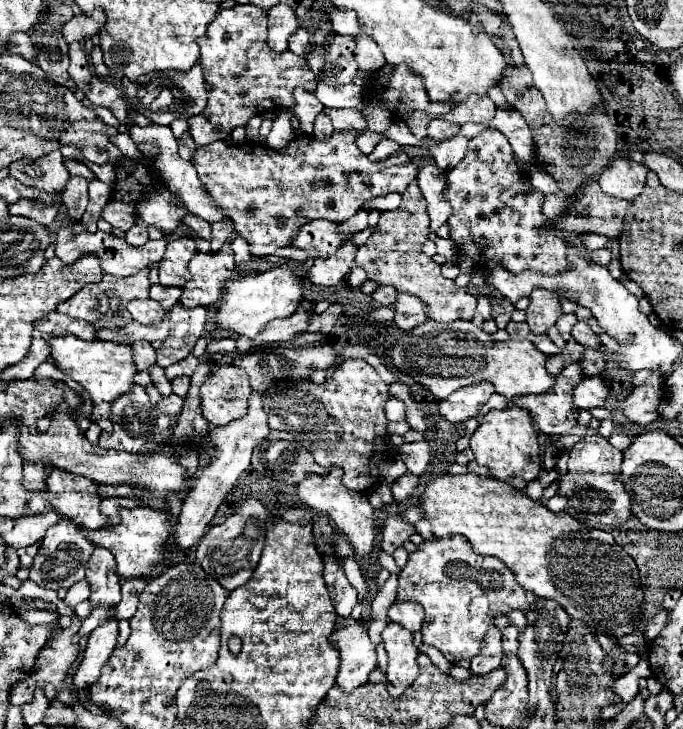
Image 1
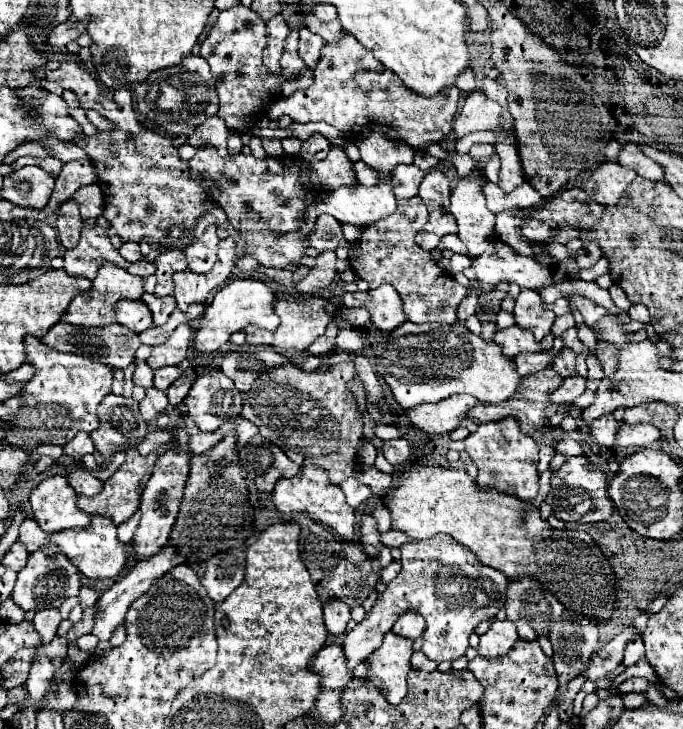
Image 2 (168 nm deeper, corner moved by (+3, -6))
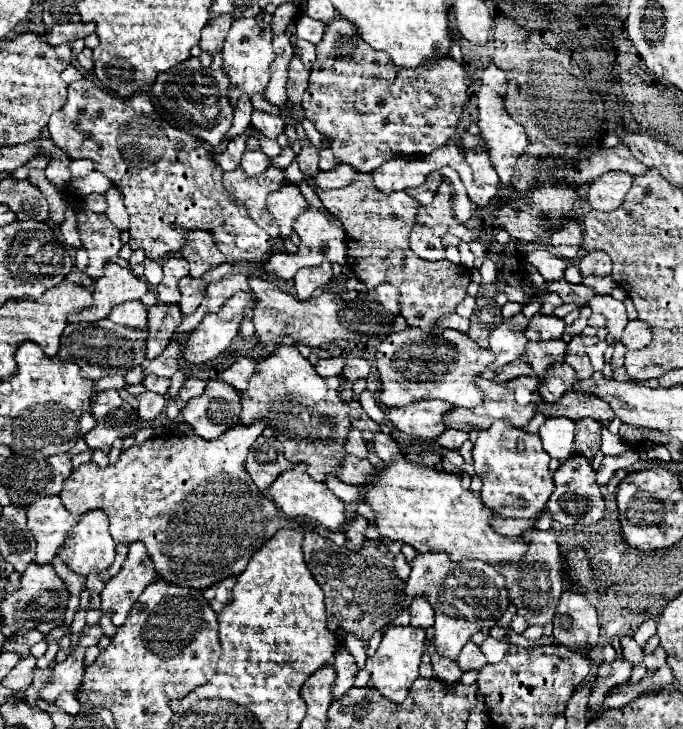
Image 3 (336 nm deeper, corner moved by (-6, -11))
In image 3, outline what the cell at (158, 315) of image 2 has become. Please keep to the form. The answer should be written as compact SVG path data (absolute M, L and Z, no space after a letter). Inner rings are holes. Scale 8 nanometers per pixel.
M155 304L149 308L149 328L147 328L147 358L153 360L171 342L175 328L181 324L181 310L177 304Z

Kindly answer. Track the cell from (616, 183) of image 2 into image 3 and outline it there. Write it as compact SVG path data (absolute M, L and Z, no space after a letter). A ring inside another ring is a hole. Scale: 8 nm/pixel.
M607 172L599 176L591 186L587 200L593 206L593 210L615 210L625 200L625 194L629 192L633 184L633 176L627 172Z

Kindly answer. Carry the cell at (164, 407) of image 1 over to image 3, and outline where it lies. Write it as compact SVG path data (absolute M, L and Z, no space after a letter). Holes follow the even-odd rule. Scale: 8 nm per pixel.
M145 392L137 400L139 400L139 416L143 420L155 420L165 410L165 406L169 402L167 396L161 396L155 392Z

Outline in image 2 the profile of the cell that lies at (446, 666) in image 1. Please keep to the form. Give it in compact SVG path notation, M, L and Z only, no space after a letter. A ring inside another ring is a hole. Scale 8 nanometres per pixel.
M414 651L410 657L410 663L412 663L412 669L418 669L418 671L436 671L436 663L428 661L428 657L422 651Z

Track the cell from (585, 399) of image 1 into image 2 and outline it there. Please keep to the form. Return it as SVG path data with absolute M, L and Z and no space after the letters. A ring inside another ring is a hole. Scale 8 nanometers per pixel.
M572 375L566 377L562 385L556 391L552 391L548 397L552 403L574 403L574 399L582 395L584 387L586 387L586 379L582 379L580 375Z

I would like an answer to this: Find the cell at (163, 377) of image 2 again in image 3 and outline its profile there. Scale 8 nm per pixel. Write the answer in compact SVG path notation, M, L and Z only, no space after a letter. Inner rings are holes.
M147 374L145 380L143 380L145 388L155 392L155 394L167 394L169 386L171 386L171 378L163 378L163 376L153 376L153 374Z

